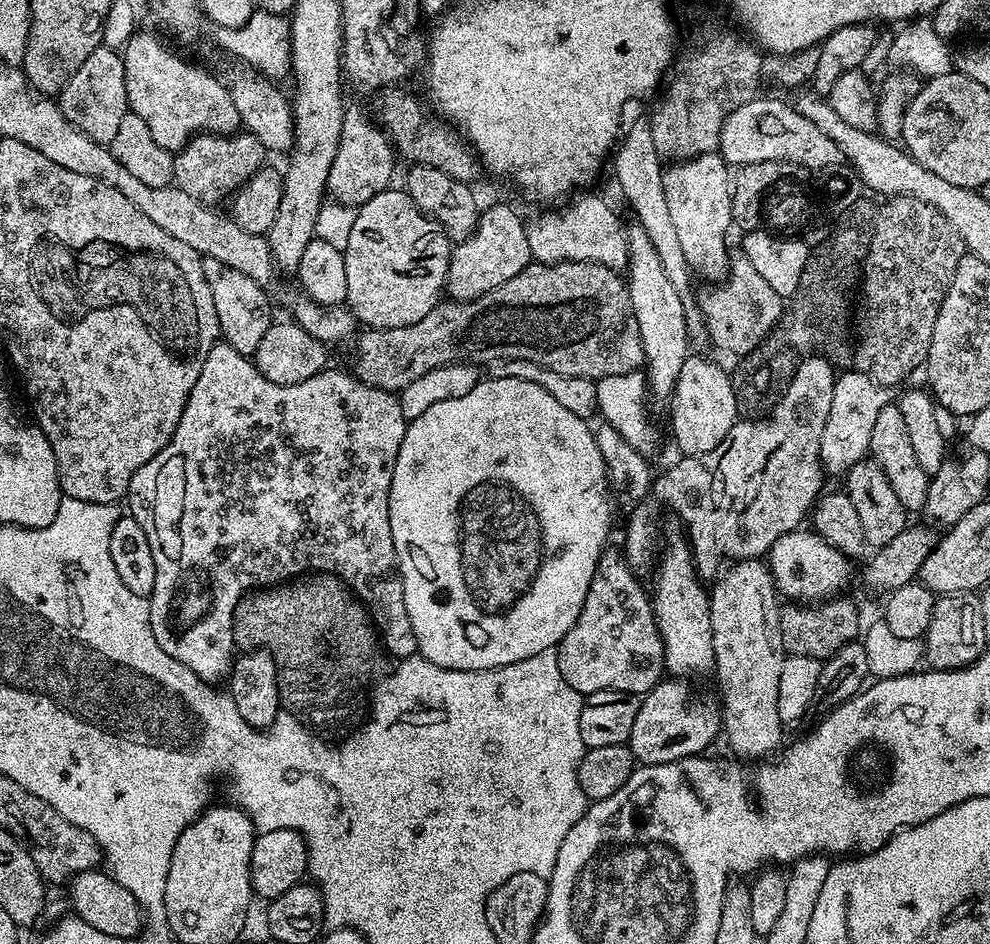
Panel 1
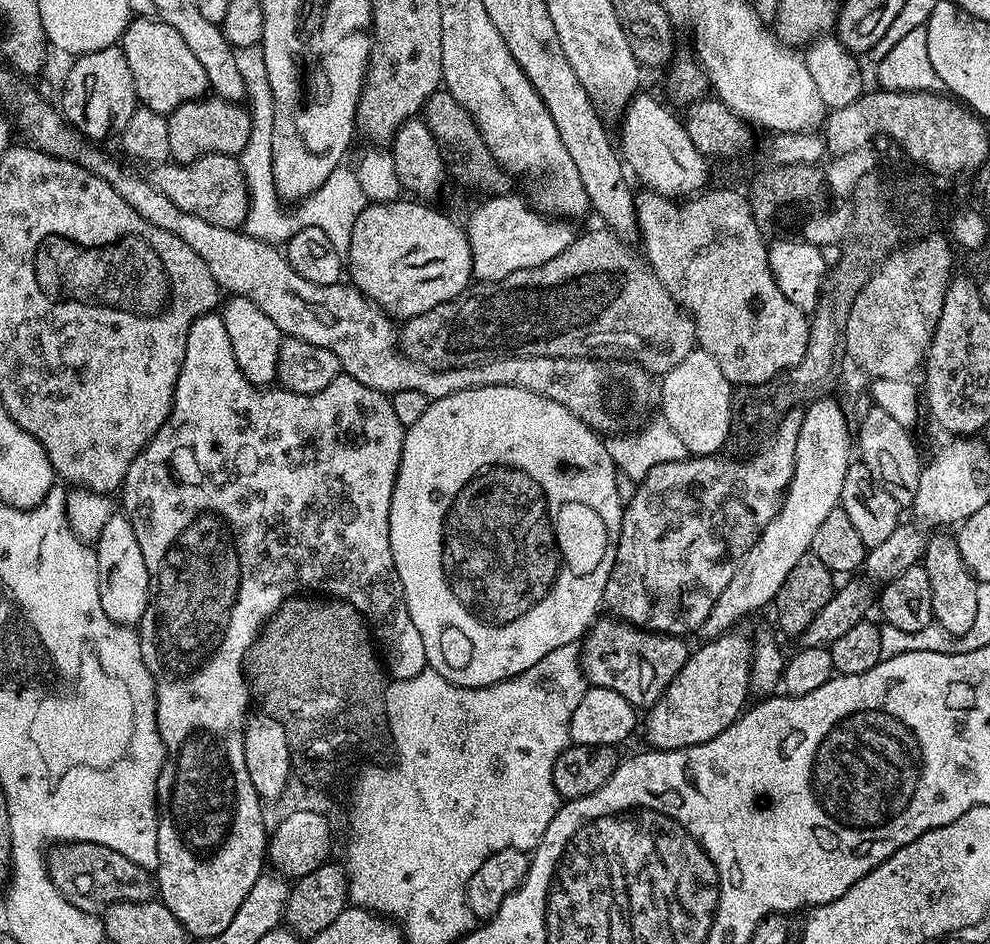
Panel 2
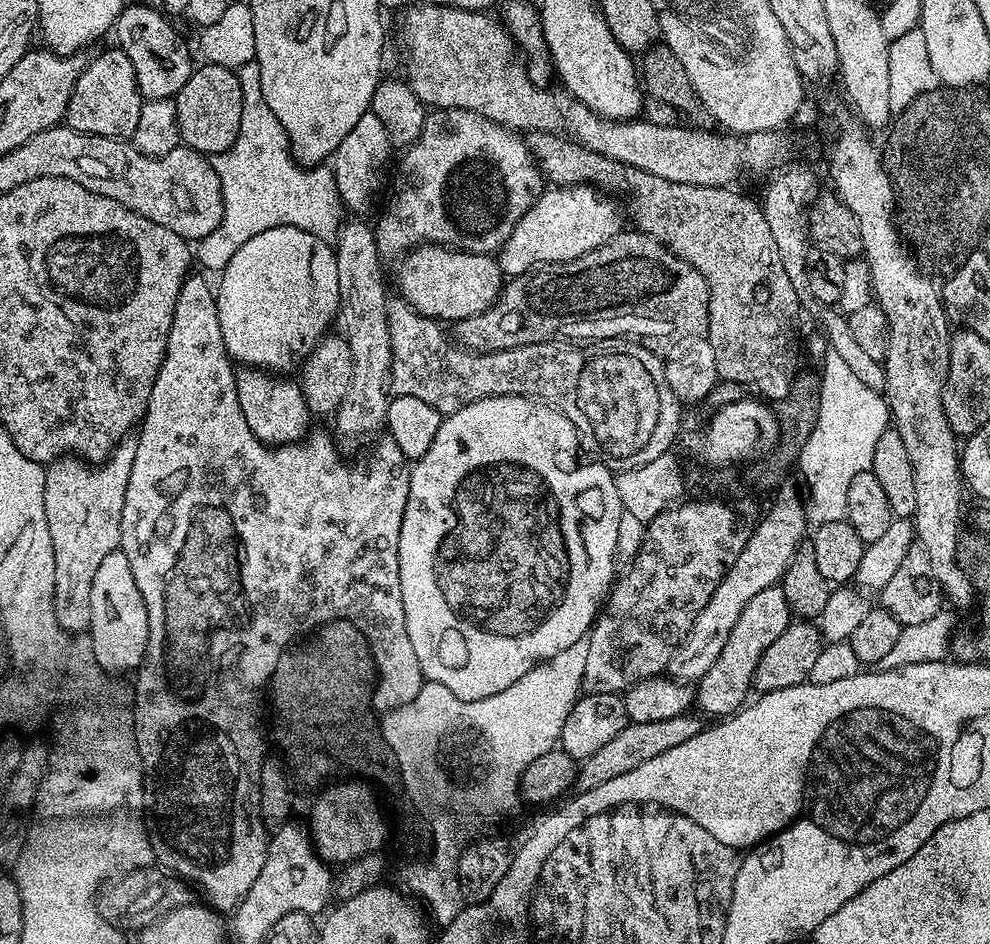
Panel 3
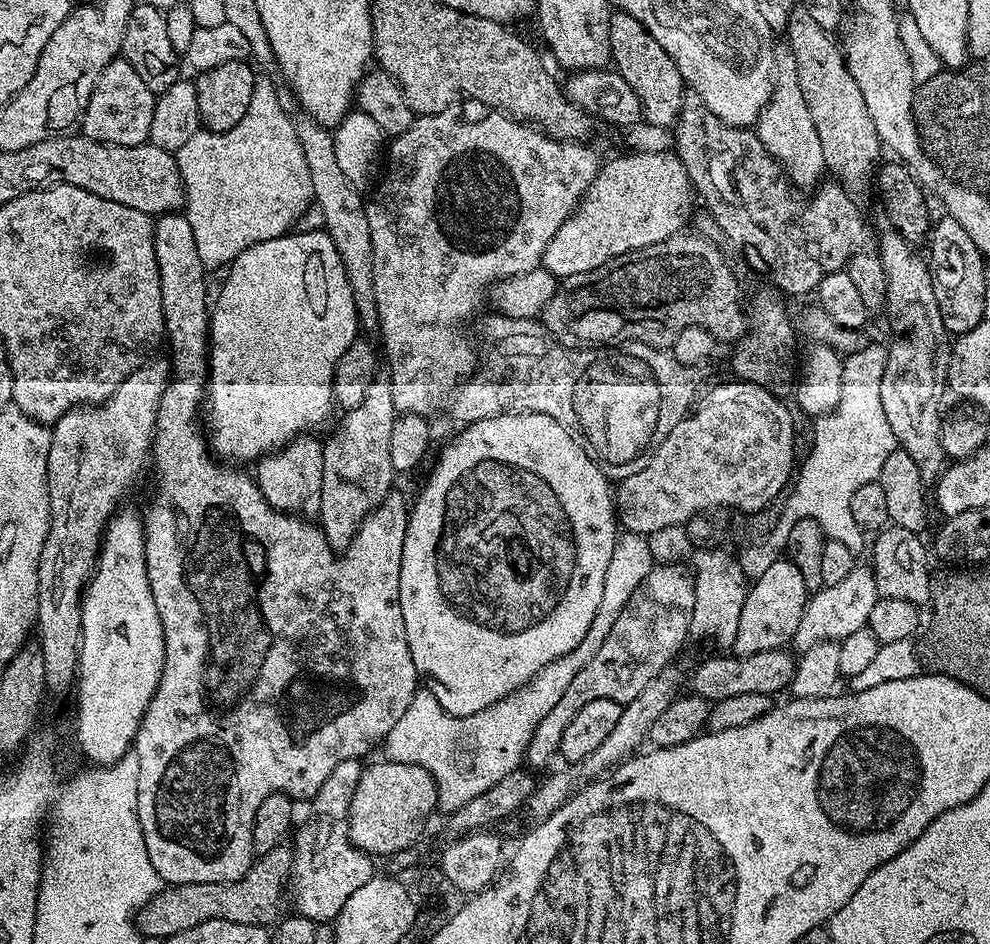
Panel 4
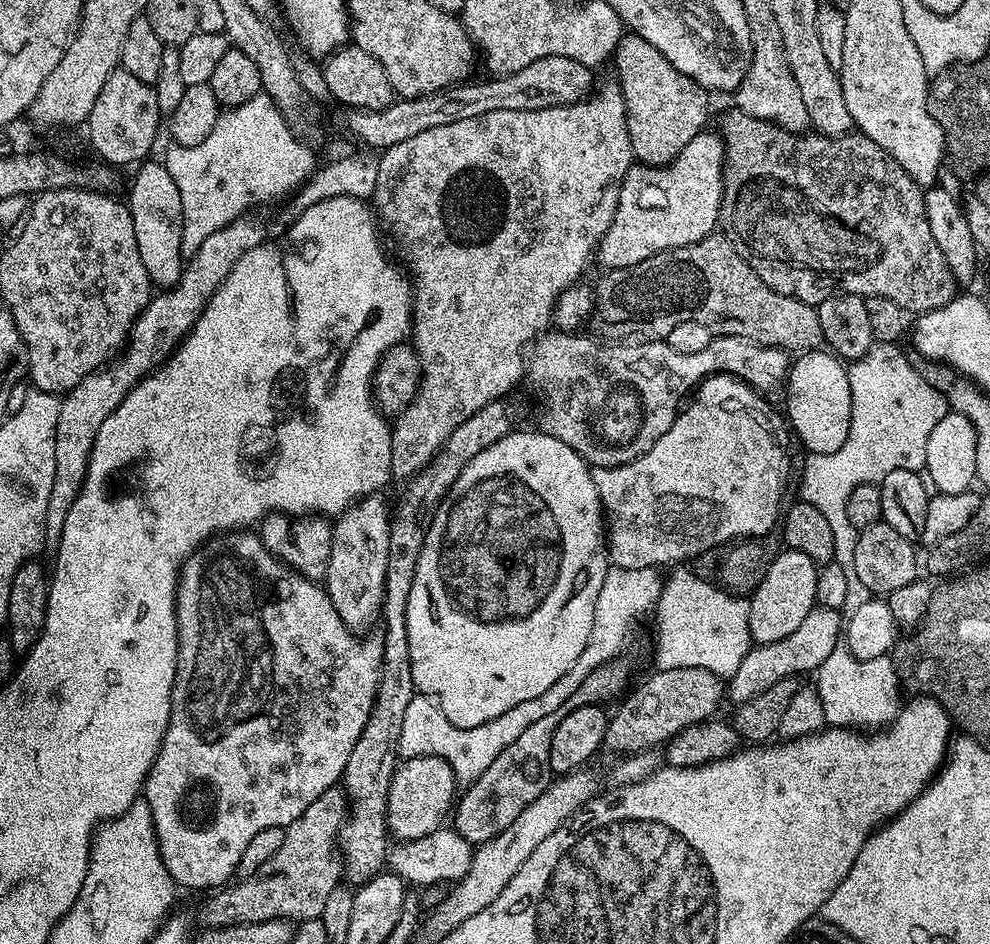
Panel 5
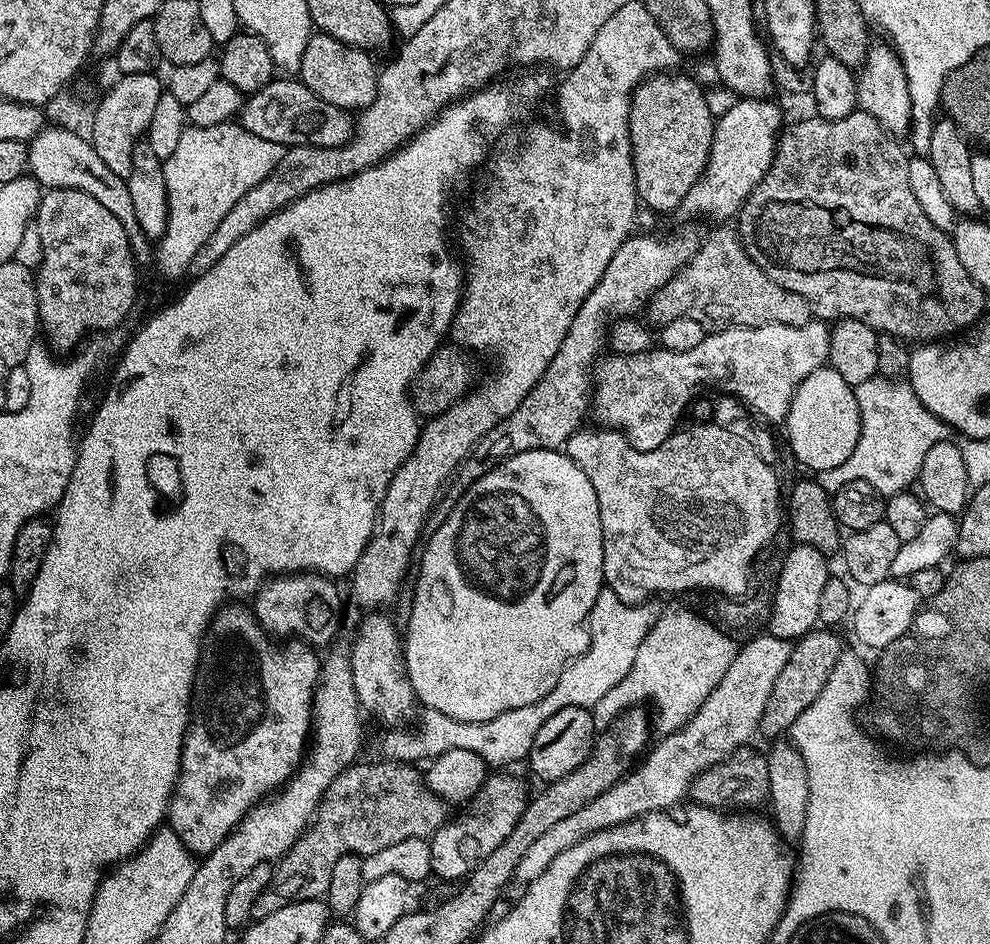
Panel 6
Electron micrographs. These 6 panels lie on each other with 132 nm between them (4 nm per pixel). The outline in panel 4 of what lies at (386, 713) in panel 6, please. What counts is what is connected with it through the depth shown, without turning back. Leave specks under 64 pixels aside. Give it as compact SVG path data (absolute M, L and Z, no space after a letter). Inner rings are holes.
M373 379L364 395L359 397L360 408L352 408L340 420L336 433L323 441L324 473L318 524L328 545L343 550L356 537L360 523L393 491L394 469L390 458L391 431L398 417L392 385L387 379Z

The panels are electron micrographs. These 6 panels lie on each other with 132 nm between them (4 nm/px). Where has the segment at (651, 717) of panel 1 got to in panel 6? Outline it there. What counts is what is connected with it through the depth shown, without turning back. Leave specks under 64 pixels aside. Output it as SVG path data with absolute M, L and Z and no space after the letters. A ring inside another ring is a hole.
M796 544L789 547L782 562L780 577L776 579L776 593L772 599L772 610L766 625L771 635L795 642L817 627L818 602L830 575L828 564L829 557L814 550L814 546Z

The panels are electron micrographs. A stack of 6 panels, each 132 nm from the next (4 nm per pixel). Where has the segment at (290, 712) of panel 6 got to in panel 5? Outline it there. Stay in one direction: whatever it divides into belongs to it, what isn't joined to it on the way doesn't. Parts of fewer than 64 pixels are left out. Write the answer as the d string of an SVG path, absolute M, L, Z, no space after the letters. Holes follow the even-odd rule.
M233 530L227 534L217 535L185 560L184 565L180 568L180 579L176 581L176 625L178 626L178 662L176 663L176 677L172 687L172 713L170 714L170 722L166 726L166 734L160 743L158 754L154 758L152 768L148 771L148 778L144 782L142 798L150 806L150 814L154 818L154 830L162 854L162 862L177 885L181 889L208 888L207 890L216 890L227 885L236 876L236 867L242 858L242 853L246 851L246 846L250 846L250 838L254 838L254 834L258 834L258 830L284 828L290 822L294 822L294 818L298 818L298 814L302 814L302 810L306 810L306 806L310 806L310 802L314 802L314 798L318 798L318 794L322 794L327 788L333 787L343 777L346 762L349 761L350 753L354 750L358 738L361 737L362 730L366 726L366 719L368 719L369 712L373 708L373 699L377 694L377 684L380 681L381 662L384 660L384 643L383 639L377 635L368 638L356 637L359 635L348 628L338 616L337 610L330 602L327 591L317 581L307 580L305 576L301 576L300 573L293 572L291 568L281 564L269 552L259 535L252 530Z

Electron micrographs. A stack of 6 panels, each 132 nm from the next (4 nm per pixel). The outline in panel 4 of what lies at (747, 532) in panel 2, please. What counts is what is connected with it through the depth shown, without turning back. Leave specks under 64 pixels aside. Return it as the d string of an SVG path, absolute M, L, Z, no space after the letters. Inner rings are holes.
M660 564L653 567L650 575L634 590L634 594L626 597L602 646L598 646L590 662L586 662L586 666L582 666L582 670L574 674L570 686L566 686L566 694L562 694L562 698L554 702L550 714L546 714L542 722L538 722L524 752L524 760L529 769L544 768L552 759L557 759L562 730L570 726L574 714L578 714L578 710L582 710L586 702L610 698L621 706L629 704L634 698L638 698L638 694L642 694L642 690L646 690L646 685L660 671L675 661L672 659L679 654L684 639L689 639L690 636L688 627L692 621L694 606L693 579L693 573L687 567L680 564Z

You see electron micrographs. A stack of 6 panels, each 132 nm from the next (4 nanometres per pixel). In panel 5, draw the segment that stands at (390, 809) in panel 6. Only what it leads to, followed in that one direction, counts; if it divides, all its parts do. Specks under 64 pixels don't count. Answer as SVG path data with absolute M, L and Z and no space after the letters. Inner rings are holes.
M340 786L327 788L318 794L318 798L314 798L314 802L310 802L310 806L306 806L306 810L286 826L278 854L274 854L262 870L245 880L237 879L231 886L221 887L209 895L212 897L200 908L203 927L232 928L235 924L257 924L267 920L319 920L326 898L342 880L338 841L349 803Z

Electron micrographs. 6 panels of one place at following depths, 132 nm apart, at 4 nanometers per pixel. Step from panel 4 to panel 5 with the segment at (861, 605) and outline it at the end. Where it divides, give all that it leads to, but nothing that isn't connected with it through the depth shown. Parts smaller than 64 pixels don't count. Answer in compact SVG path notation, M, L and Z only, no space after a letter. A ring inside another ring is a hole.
M815 607L806 614L805 620L794 630L794 634L786 634L782 642L756 644L742 658L742 666L733 674L726 684L726 696L733 705L744 704L750 698L762 694L762 690L770 690L774 682L799 677L799 672L815 673L830 658L830 654L842 640L842 616L837 609Z

